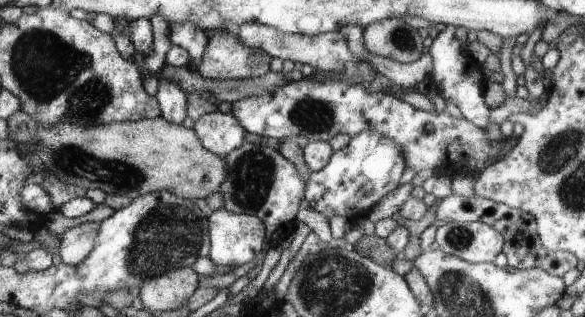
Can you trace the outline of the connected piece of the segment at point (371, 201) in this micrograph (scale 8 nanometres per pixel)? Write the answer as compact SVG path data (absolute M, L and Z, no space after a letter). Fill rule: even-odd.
M364 130L351 137L349 144L343 149L334 152L325 168L309 175L309 180L305 185L304 198L307 199L313 210L323 214L327 220L331 220L333 216L345 216L355 224L367 217L383 196L400 186L399 179L406 167L407 160L404 158L403 147L399 143L393 142L393 139L388 136L380 135L378 131Z

